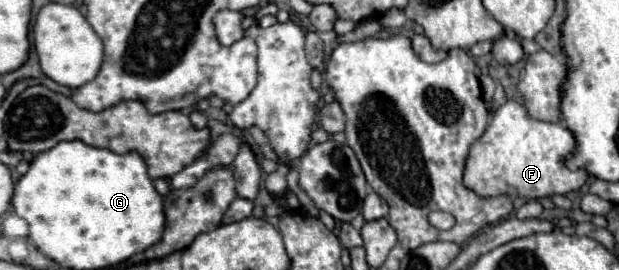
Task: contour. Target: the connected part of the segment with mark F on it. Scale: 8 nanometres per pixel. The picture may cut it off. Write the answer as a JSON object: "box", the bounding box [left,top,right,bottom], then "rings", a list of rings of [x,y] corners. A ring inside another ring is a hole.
{"box":[462,99,586,199],"rings":[[[510,99],[502,107],[498,107],[480,139],[476,139],[470,147],[470,153],[466,157],[464,165],[464,177],[462,183],[466,189],[474,191],[480,197],[496,197],[496,195],[512,195],[514,197],[526,197],[526,199],[544,199],[554,195],[566,195],[572,191],[578,191],[586,181],[586,171],[570,171],[564,165],[564,159],[574,151],[574,135],[562,125],[562,123],[544,123],[528,117],[526,107]]]}

